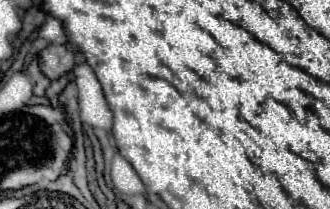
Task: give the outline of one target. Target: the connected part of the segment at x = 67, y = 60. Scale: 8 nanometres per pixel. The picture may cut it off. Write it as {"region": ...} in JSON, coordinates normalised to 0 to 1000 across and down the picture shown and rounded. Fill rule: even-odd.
{"region":[[[145,211],[115,258],[115,287],[121,287],[127,344],[152,383],[182,373],[188,354],[206,354],[224,325],[224,249],[212,249],[212,230],[200,230],[200,211]]]}

